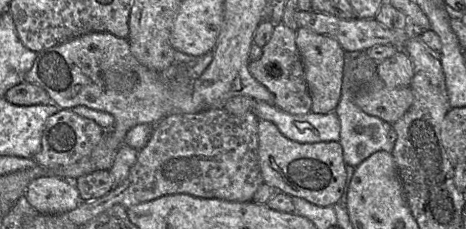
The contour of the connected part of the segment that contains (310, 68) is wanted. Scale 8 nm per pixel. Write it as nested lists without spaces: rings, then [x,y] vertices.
[[[304,27],[296,30],[296,45],[312,100],[311,111],[319,114],[335,112],[341,97],[346,51],[335,39]]]

